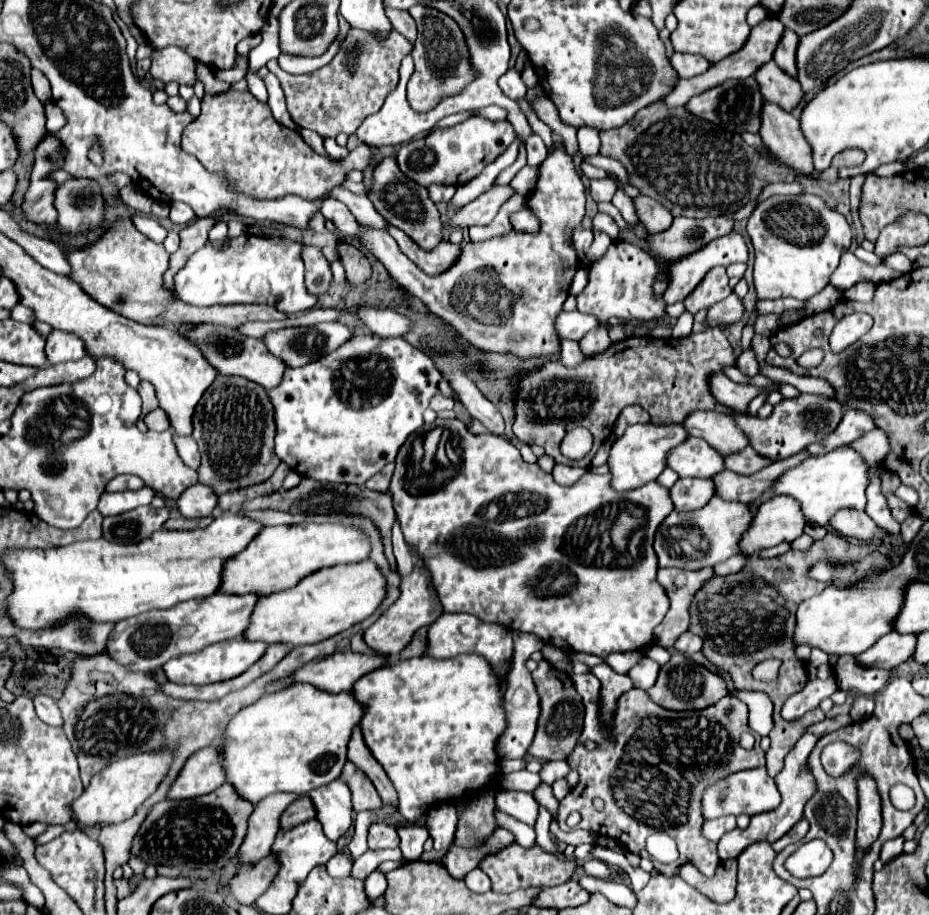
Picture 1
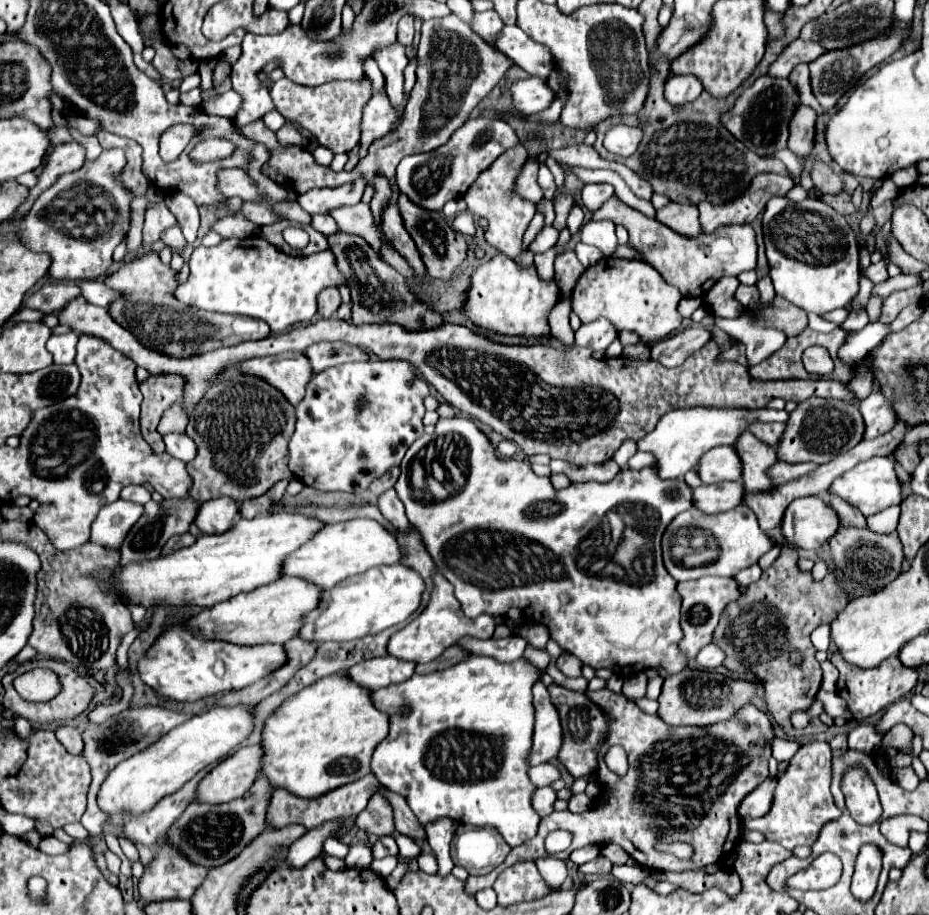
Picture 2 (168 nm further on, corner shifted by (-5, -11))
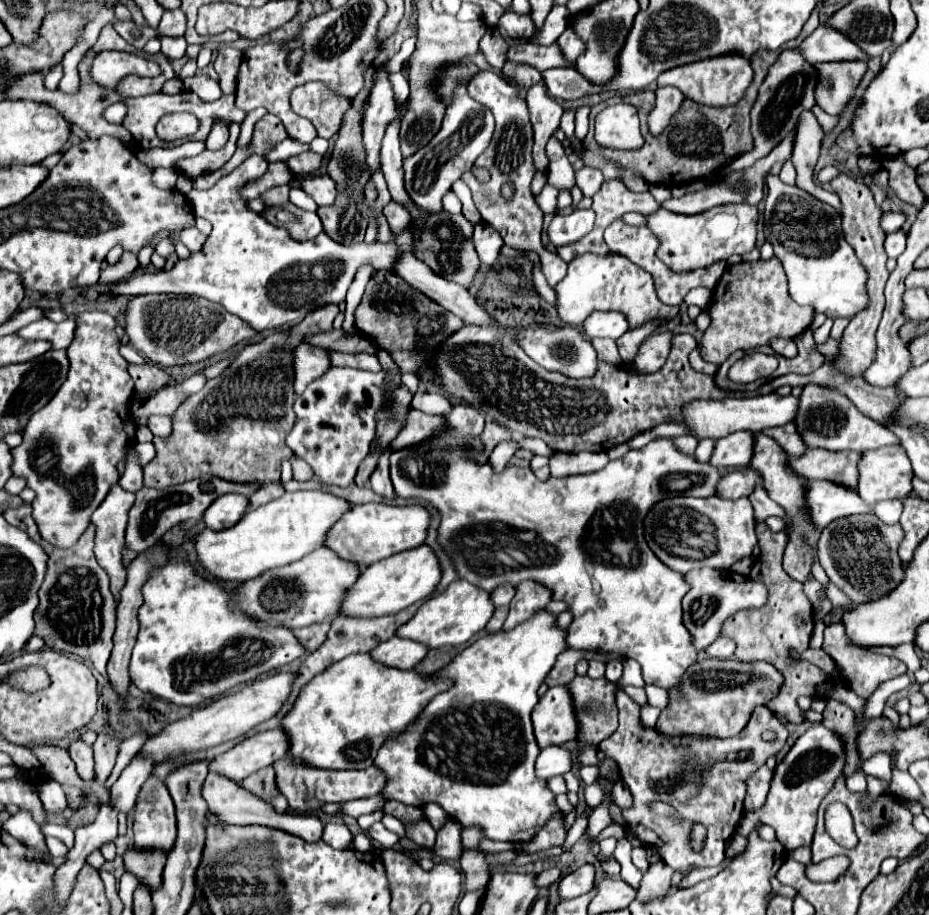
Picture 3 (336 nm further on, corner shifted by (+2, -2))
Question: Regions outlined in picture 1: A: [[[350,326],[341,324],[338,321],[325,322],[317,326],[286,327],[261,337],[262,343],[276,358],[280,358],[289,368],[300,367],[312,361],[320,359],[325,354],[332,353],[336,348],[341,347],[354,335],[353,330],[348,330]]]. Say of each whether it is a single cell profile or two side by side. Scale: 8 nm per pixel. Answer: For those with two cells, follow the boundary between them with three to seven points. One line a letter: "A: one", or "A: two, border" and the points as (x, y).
A: one

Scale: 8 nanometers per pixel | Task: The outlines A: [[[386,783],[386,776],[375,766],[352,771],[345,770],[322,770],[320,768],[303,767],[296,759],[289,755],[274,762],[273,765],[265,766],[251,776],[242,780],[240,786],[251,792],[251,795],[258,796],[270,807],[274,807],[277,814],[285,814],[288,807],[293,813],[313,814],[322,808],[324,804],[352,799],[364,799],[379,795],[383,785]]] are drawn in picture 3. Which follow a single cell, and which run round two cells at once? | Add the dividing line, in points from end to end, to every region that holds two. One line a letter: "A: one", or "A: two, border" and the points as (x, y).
A: two, border (273, 765), (275, 786), (289, 805)

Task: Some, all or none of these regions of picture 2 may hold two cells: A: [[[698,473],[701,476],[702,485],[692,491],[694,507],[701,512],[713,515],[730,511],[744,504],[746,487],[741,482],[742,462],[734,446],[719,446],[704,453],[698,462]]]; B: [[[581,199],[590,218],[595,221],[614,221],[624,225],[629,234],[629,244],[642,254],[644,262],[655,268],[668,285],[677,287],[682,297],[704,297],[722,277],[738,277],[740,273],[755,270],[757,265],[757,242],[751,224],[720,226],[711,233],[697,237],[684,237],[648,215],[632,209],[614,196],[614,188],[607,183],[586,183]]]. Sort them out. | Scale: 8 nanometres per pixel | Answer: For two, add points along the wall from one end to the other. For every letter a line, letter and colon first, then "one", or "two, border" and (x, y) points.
A: two, border (740, 481), (725, 480), (702, 484)
B: two, border (613, 196), (601, 205), (590, 214)

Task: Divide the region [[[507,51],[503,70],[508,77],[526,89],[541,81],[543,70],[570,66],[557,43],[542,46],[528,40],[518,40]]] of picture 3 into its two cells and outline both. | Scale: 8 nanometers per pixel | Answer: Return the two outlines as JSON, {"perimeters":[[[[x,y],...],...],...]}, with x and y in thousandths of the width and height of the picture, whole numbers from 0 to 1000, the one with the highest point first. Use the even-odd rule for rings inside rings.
{"perimeters":[[[[558,44],[558,46],[547,52],[545,66],[565,70],[577,74],[581,80],[584,77],[598,73],[612,73],[614,70],[606,63],[604,52],[600,47],[592,50],[573,48],[568,44]]],[[[545,67],[544,69],[541,77],[545,82],[551,85],[557,92],[561,93],[561,95],[569,97],[572,94],[582,89],[583,82],[577,74],[549,67]]]]}

